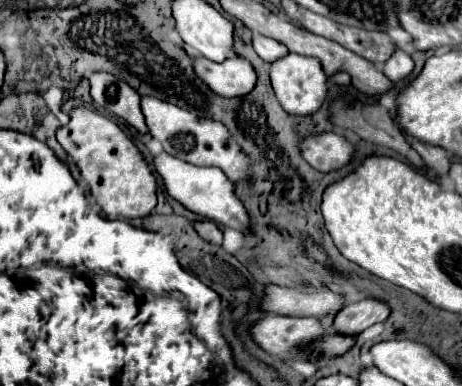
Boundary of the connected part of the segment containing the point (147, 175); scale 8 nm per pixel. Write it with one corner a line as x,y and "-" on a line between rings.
75,108
67,126
57,130
57,140
69,158
77,164
83,180
87,182
93,200
101,206
109,220
145,218
157,204
157,182
153,170
143,160
137,146
125,136
125,132
109,118
97,114
91,108

